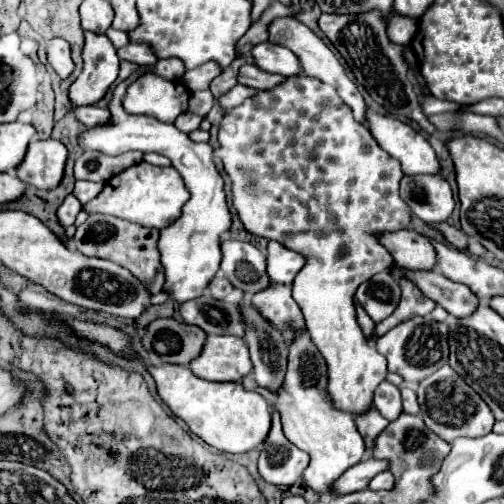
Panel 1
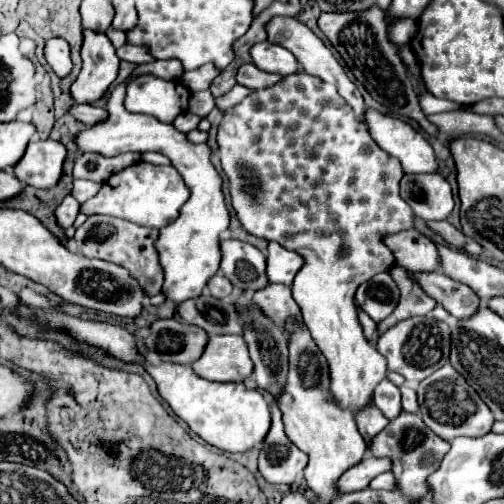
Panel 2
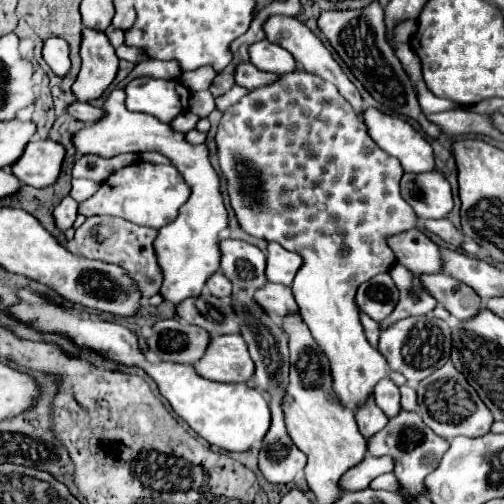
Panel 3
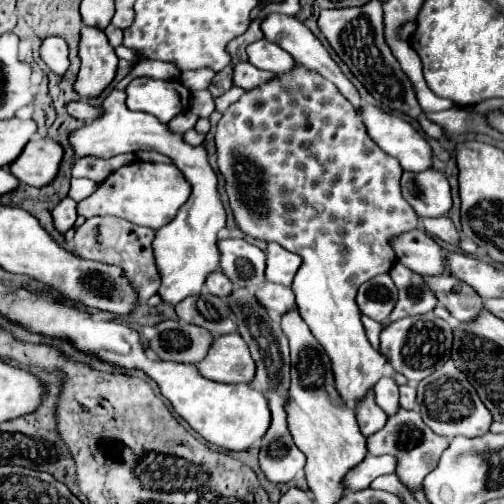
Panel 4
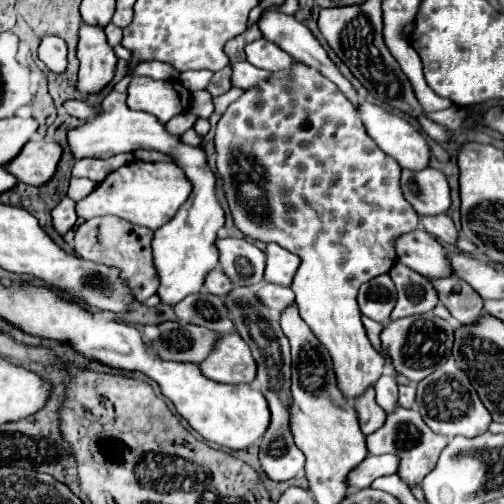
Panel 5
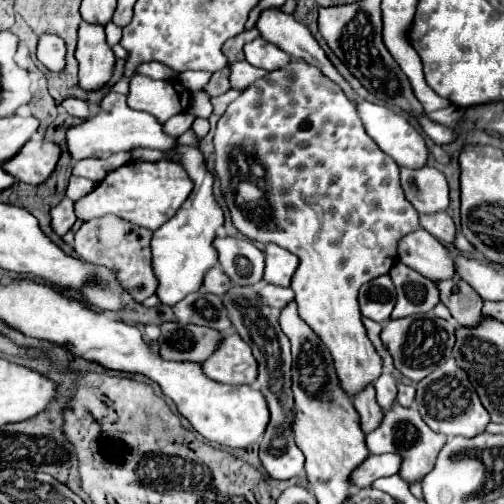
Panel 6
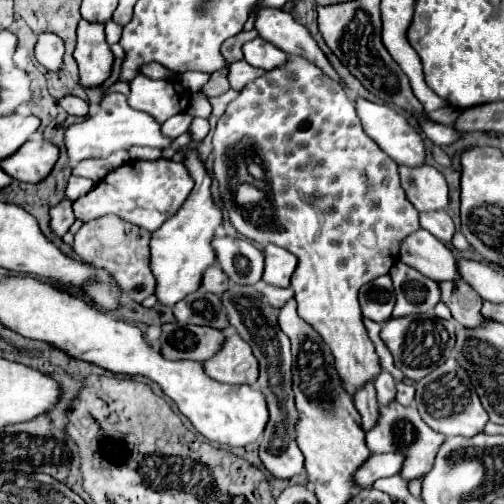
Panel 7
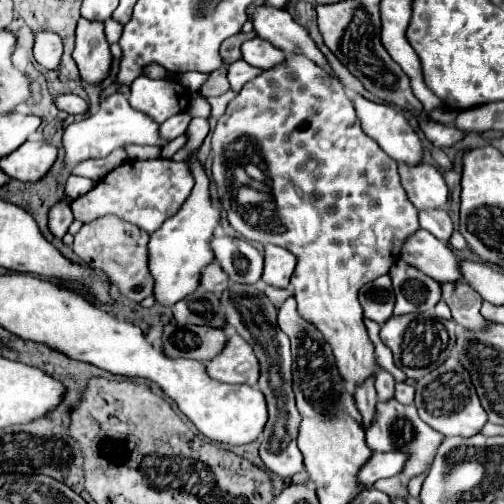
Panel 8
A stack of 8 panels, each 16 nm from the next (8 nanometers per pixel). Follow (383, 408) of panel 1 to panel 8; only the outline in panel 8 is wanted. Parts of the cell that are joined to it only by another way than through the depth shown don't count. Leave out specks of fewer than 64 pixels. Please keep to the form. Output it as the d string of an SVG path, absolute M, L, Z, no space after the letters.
M380 370L376 376L376 392L378 392L378 402L388 402L394 398L394 386L396 380L392 378L390 372Z

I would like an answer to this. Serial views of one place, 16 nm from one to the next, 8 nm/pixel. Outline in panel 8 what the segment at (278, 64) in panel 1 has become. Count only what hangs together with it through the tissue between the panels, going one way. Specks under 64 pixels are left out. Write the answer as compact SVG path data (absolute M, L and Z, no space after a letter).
M252 38L242 44L242 56L248 64L268 70L286 60L286 54L262 38Z

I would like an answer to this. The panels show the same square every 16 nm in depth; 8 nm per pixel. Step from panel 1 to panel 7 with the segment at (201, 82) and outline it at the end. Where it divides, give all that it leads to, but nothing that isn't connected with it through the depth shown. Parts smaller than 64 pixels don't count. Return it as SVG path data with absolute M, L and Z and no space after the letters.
M184 72L184 74L178 76L178 80L184 88L188 88L192 92L198 92L208 82L208 76L210 76L208 72Z

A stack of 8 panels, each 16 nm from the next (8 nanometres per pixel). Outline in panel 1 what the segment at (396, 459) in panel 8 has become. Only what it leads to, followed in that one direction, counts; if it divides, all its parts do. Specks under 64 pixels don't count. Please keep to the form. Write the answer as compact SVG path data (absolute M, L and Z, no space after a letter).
M366 458L360 460L360 464L348 468L330 488L332 496L342 496L342 494L352 494L358 490L364 490L368 482L382 470L388 470L388 462L376 460L376 458Z

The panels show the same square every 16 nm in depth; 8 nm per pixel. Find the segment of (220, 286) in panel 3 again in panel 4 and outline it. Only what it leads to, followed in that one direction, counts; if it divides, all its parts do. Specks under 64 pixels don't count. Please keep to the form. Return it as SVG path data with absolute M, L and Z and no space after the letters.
M216 270L216 272L212 272L212 276L208 276L206 290L218 298L224 298L224 296L230 296L232 282L220 270Z

